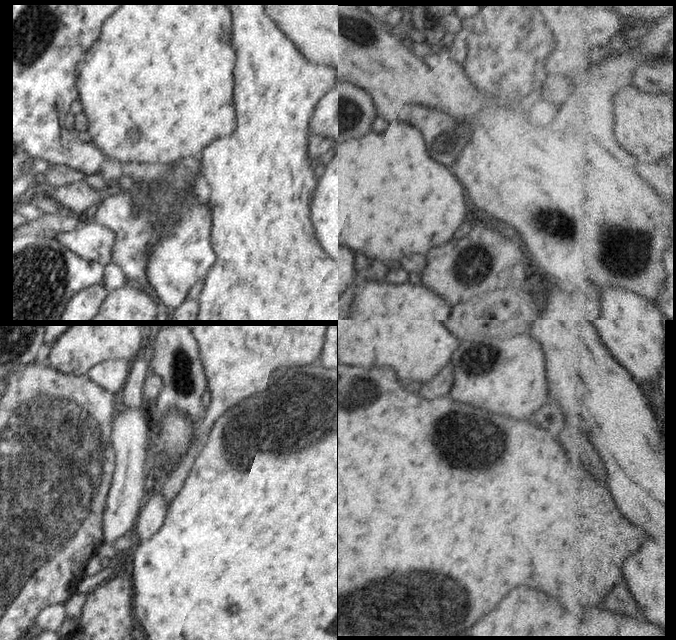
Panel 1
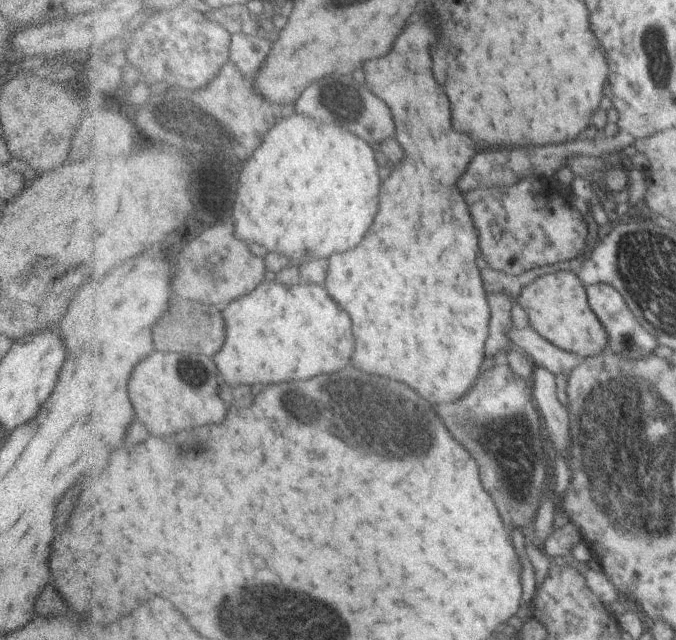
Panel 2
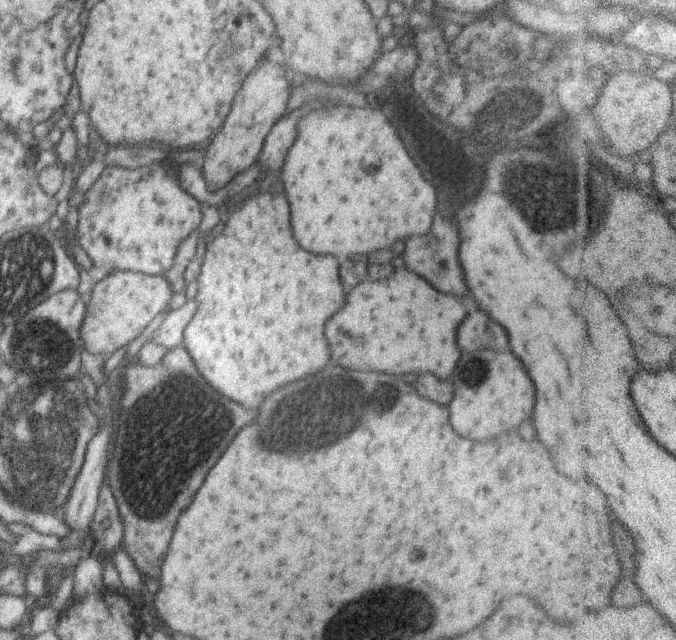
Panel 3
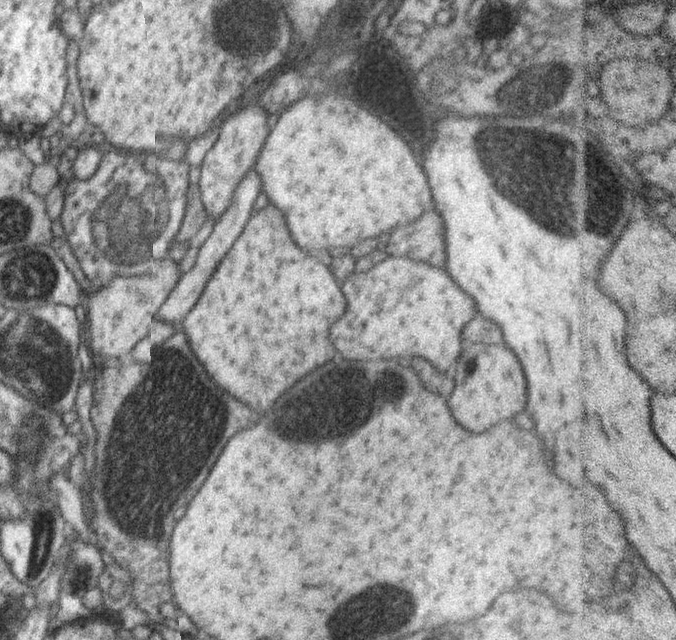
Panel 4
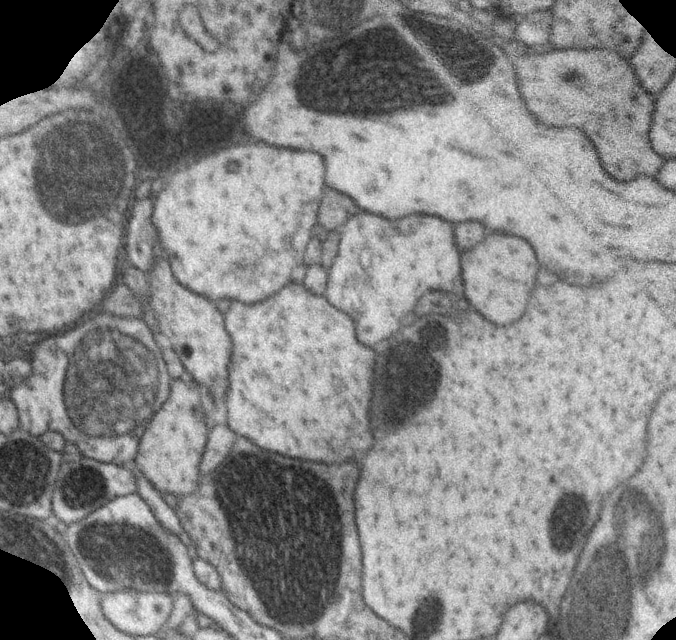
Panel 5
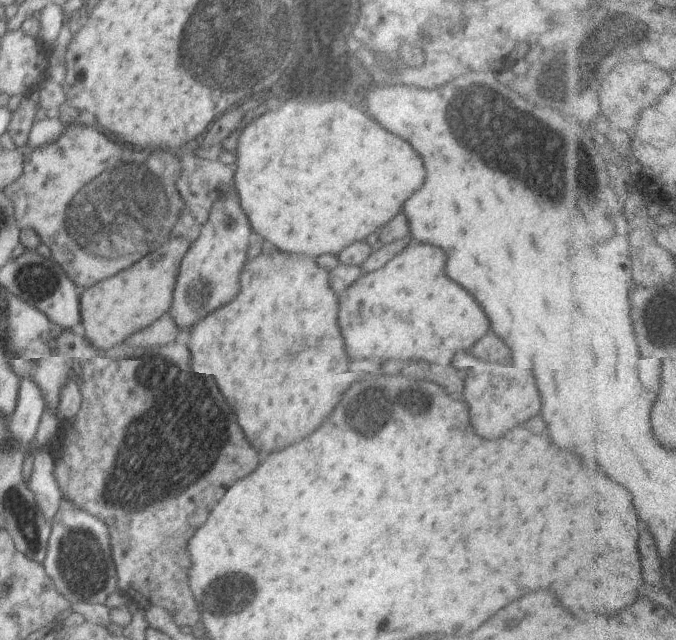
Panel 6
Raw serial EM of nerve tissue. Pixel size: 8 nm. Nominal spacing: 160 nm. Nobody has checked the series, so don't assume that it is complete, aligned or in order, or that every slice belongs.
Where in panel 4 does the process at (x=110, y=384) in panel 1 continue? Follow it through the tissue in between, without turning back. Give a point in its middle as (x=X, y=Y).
(x=191, y=285)

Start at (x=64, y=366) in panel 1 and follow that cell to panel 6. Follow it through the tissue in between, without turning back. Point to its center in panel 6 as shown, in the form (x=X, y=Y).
(x=111, y=311)

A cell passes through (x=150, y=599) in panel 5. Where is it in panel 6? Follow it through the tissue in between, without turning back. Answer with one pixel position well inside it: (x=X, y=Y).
(x=0, y=386)

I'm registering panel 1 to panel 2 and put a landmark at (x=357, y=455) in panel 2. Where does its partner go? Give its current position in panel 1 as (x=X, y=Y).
(x=321, y=450)

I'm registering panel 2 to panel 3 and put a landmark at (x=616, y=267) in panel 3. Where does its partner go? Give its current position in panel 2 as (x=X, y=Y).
(x=59, y=267)

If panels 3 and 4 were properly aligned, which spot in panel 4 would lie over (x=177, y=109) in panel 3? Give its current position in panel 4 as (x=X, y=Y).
(x=176, y=101)

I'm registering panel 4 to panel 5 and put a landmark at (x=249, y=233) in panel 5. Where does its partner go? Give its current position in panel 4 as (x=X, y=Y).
(x=330, y=188)

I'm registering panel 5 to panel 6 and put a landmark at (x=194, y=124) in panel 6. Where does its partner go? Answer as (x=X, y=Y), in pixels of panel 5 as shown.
(x=107, y=265)

